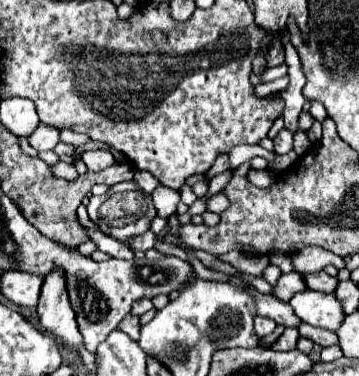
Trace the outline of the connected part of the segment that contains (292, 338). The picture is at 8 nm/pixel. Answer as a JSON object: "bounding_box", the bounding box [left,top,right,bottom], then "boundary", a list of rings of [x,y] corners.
{"bounding_box":[272,328,298,351],"boundary":[[[286,328],[284,333],[272,343],[272,349],[274,351],[292,351],[296,349],[296,341],[298,341],[298,329],[297,328]]]}

